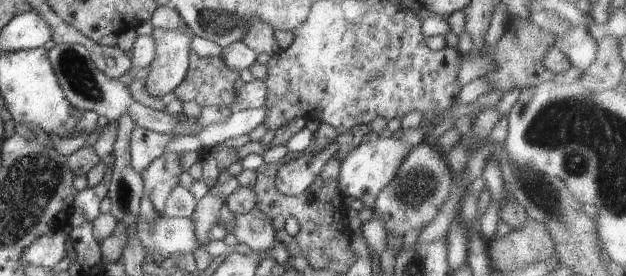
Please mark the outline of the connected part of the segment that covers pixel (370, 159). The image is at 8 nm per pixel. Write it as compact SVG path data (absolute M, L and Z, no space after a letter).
M378 138L354 148L343 161L339 171L339 190L346 196L362 202L365 207L374 205L378 194L396 177L401 163L412 153L413 147L403 139Z

